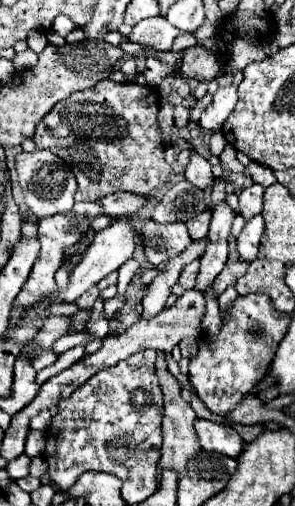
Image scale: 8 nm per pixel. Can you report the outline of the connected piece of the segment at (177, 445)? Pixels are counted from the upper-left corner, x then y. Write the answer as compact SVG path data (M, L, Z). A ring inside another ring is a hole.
M157 352L157 362L155 364L157 364L157 376L159 376L159 382L161 382L161 390L163 390L163 396L165 396L165 414L163 414L163 424L161 424L163 446L161 446L161 456L159 456L159 462L157 462L157 486L159 486L163 470L177 472L177 478L181 480L187 474L187 464L201 452L201 446L199 446L197 432L193 428L193 422L197 420L197 414L191 408L191 404L181 398L181 388L179 388L177 380L173 378L173 374L169 374L169 370L167 370L165 354Z

